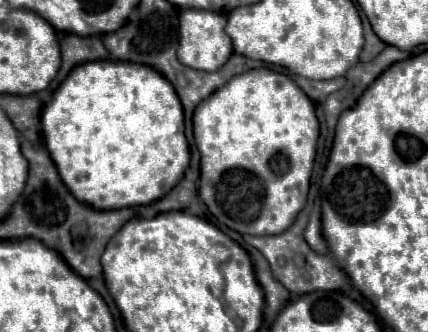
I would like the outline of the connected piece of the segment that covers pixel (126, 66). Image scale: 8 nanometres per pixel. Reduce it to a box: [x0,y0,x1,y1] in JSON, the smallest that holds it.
[42,61,190,209]

